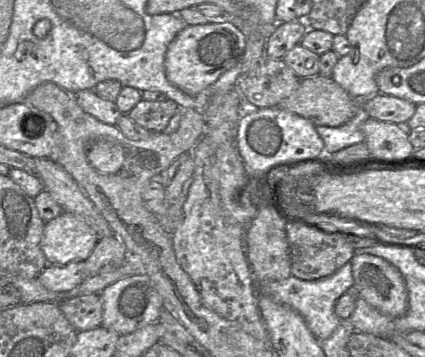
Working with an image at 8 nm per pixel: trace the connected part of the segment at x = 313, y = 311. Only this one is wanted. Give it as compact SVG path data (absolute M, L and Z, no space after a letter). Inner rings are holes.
M351 261L344 264L333 274L317 279L302 280L290 275L278 281L255 280L257 292L270 296L275 302L291 307L304 319L308 329L319 340L323 341L331 336L342 321L334 312L336 301L346 292L353 291L354 279Z

